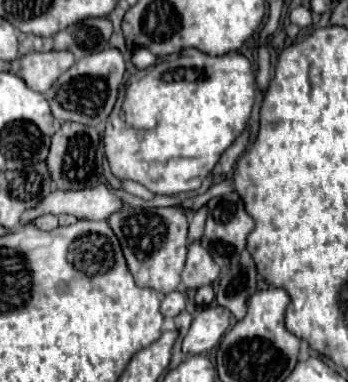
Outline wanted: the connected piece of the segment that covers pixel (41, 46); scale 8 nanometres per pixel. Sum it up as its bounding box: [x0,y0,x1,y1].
[17,29,57,59]

